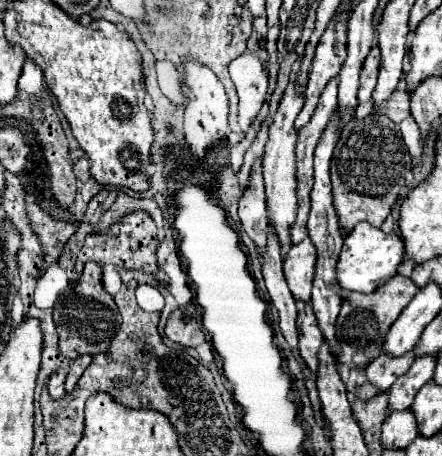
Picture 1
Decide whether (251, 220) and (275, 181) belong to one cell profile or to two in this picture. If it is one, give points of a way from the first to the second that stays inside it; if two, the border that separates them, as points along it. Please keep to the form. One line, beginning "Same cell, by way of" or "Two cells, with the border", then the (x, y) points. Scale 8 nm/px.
Two cells, with the border (262, 159), (261, 172), (263, 173), (263, 180), (265, 183), (269, 228)

